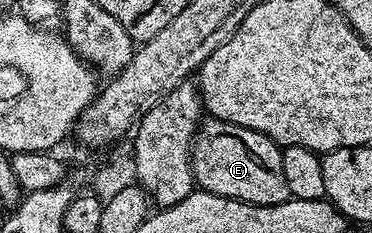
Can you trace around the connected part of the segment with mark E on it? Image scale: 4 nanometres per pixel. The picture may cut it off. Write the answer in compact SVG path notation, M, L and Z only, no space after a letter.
M202 119L193 142L193 178L200 191L244 204L271 206L290 199L287 177L283 175L281 148L275 141L255 130L222 120Z

